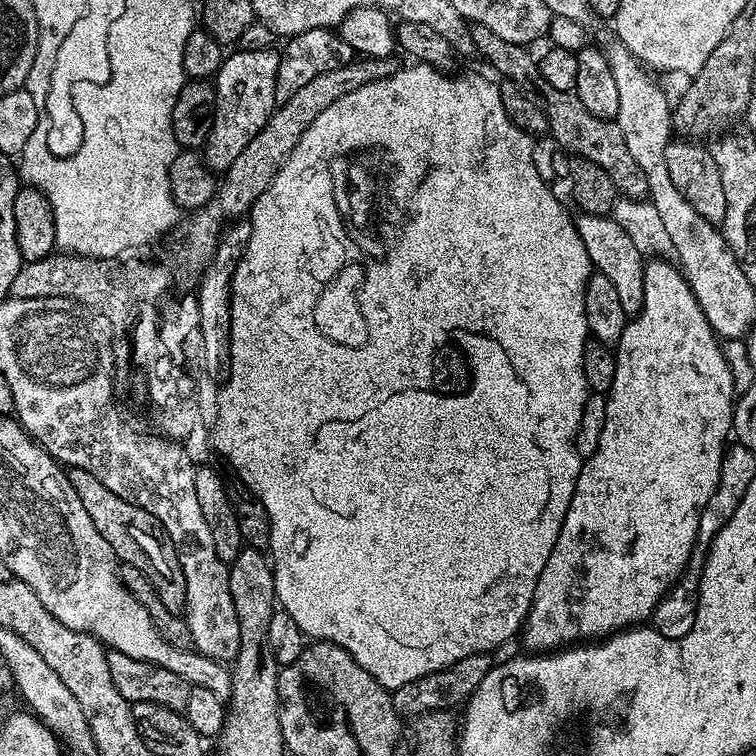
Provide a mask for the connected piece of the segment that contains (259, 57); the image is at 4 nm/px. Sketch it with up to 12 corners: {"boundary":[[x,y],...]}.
{"boundary":[[232,50],[204,161],[223,173],[266,126],[280,52]]}

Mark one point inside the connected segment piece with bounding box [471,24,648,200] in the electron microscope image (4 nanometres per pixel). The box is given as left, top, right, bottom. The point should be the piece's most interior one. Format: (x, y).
(578, 133)

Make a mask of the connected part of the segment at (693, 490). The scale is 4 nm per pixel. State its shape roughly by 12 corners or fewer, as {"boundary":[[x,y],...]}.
{"boundary":[[645,263],[600,445],[524,620],[548,654],[643,625],[688,567],[734,393]]}

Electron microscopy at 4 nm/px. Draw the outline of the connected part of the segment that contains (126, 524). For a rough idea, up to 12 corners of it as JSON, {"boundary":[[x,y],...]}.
{"boundary":[[86,470],[68,477],[117,561],[166,610],[187,599],[162,522]]}

